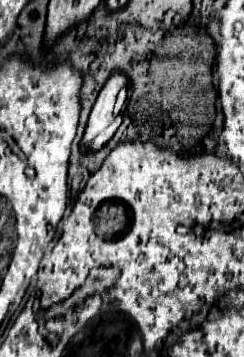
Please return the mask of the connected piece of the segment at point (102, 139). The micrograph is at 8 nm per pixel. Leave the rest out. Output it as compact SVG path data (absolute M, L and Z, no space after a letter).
M116 74L110 76L110 80L104 84L104 88L98 94L98 100L90 112L88 126L82 140L92 142L92 152L98 152L108 140L114 136L118 126L122 124L122 114L114 116L114 102L118 92L126 86L126 76Z

